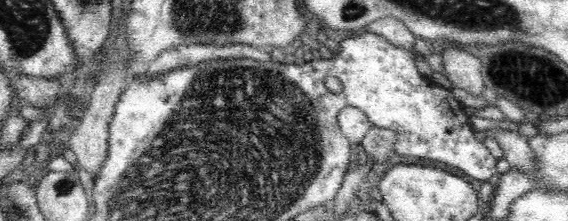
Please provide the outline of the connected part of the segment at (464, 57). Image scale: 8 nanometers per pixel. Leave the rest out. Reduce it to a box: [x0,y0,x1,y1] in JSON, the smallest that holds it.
[440,45,485,96]

